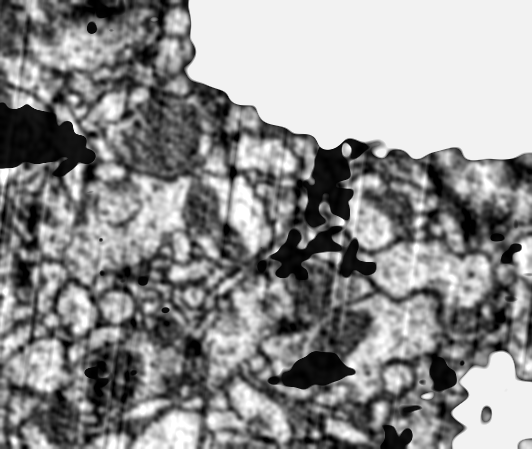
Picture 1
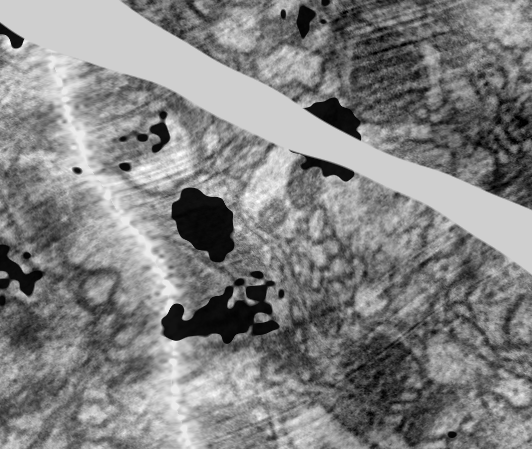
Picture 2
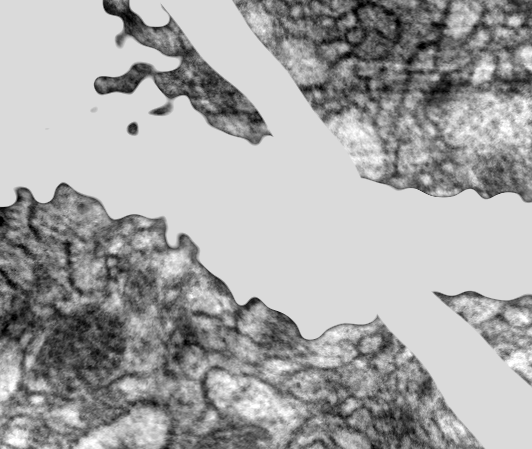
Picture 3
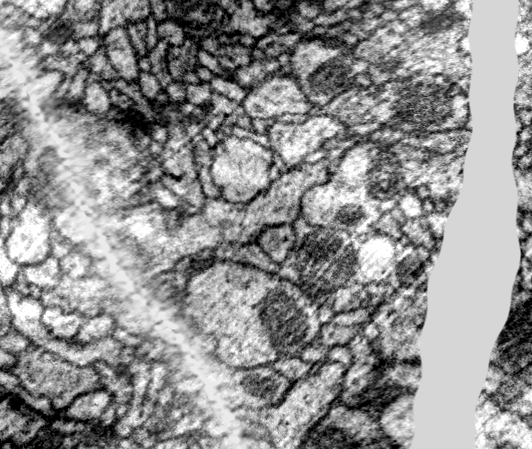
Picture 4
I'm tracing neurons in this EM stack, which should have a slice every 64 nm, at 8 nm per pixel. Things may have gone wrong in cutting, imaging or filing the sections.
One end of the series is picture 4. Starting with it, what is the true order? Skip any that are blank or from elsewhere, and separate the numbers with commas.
4, 3, 2, 1

